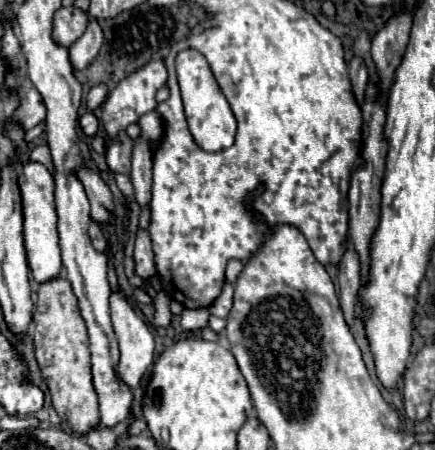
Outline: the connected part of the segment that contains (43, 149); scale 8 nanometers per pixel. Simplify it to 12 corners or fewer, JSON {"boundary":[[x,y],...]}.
{"boundary":[[46,145],[34,147],[32,161],[46,165],[52,171],[52,157]]}

